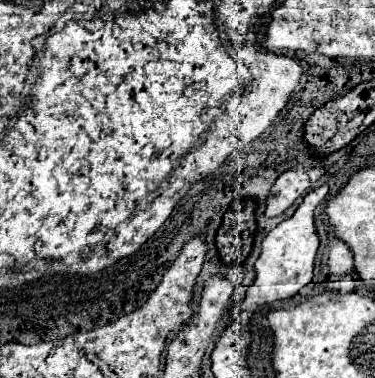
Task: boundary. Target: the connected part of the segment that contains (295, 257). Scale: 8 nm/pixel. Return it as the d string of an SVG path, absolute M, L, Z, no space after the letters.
M319 186L313 192L309 192L303 198L303 202L299 204L299 208L295 210L295 214L291 218L287 218L285 222L277 224L263 238L261 254L255 262L257 280L247 288L247 296L243 298L243 302L239 305L233 304L230 308L232 321L241 319L243 313L248 313L248 315L255 313L264 304L293 297L305 284L311 282L313 262L315 262L315 254L319 248L319 234L317 234L317 226L315 226L315 208L323 202L323 198L327 196L327 190L329 190L327 186Z

